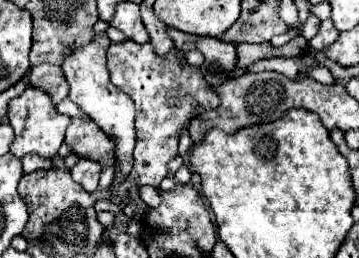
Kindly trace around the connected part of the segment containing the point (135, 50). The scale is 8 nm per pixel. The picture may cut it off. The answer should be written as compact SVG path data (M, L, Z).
M125 40L121 44L111 44L107 50L107 70L111 76L111 82L131 96L135 102L135 150L133 150L133 168L129 176L111 188L113 196L125 202L123 214L129 220L137 220L137 202L129 200L129 188L135 186L153 186L157 188L159 182L169 176L169 160L177 156L177 144L181 138L183 128L189 126L189 122L219 106L219 94L212 89L201 76L199 68L189 66L185 62L185 54L177 48L167 52L165 56L159 56L153 50L153 44L137 44L133 40Z

